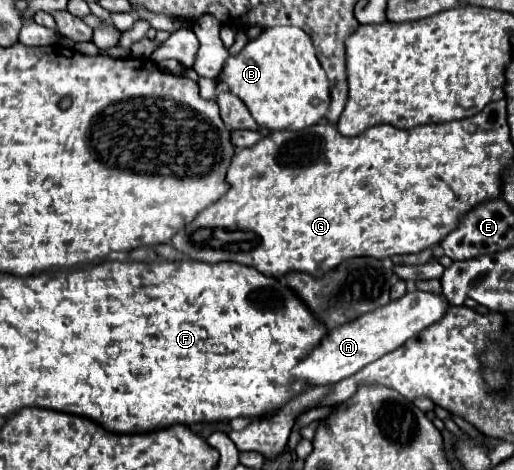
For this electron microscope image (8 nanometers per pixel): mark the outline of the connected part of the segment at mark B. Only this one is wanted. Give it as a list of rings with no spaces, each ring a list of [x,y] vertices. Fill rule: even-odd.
[[[270,27],[256,39],[248,41],[238,55],[230,55],[220,71],[218,93],[228,91],[244,101],[256,123],[268,131],[300,131],[318,123],[330,107],[330,85],[326,71],[320,67],[310,35],[298,27]]]

